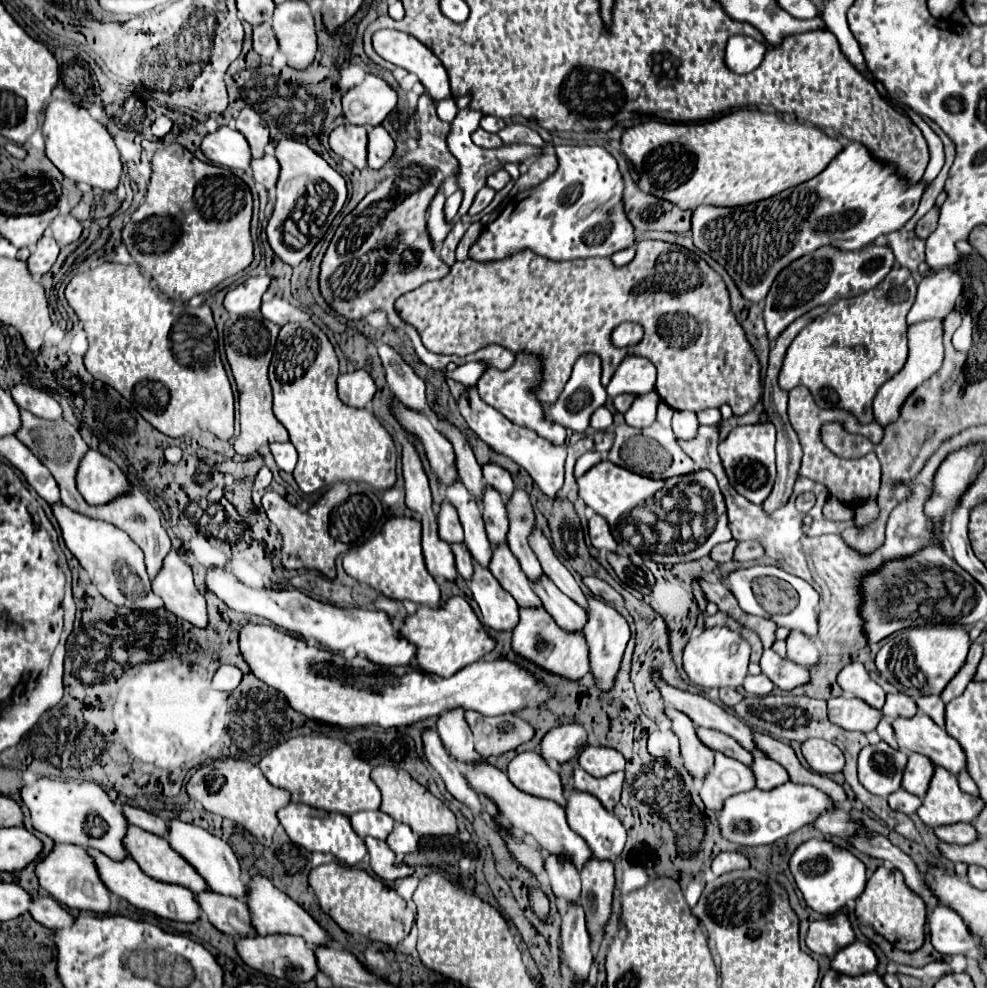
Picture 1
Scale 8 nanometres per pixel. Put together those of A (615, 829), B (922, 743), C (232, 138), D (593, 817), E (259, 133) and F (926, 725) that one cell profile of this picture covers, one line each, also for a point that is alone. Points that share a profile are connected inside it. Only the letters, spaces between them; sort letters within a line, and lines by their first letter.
A D
B F
C
E

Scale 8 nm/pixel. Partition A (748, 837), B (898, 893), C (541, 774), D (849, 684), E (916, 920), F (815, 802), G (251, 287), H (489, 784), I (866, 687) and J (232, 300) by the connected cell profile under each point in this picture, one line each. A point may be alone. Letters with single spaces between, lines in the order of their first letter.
A F
B E
C
D I
G J
H

